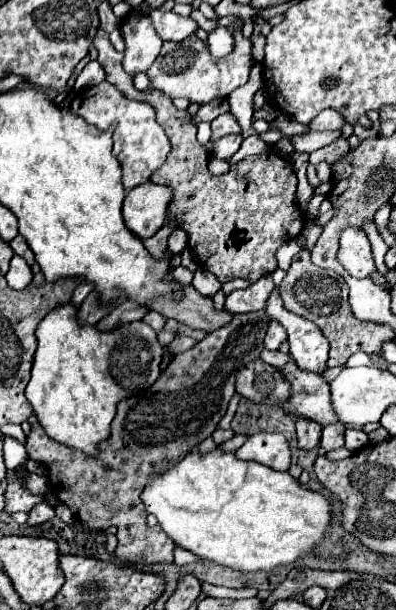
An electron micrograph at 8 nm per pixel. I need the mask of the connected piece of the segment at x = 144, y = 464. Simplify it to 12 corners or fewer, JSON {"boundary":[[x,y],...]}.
{"boundary":[[265,307],[179,353],[119,401],[97,457],[25,445],[117,559],[173,561],[139,495],[217,429],[263,351]]}

